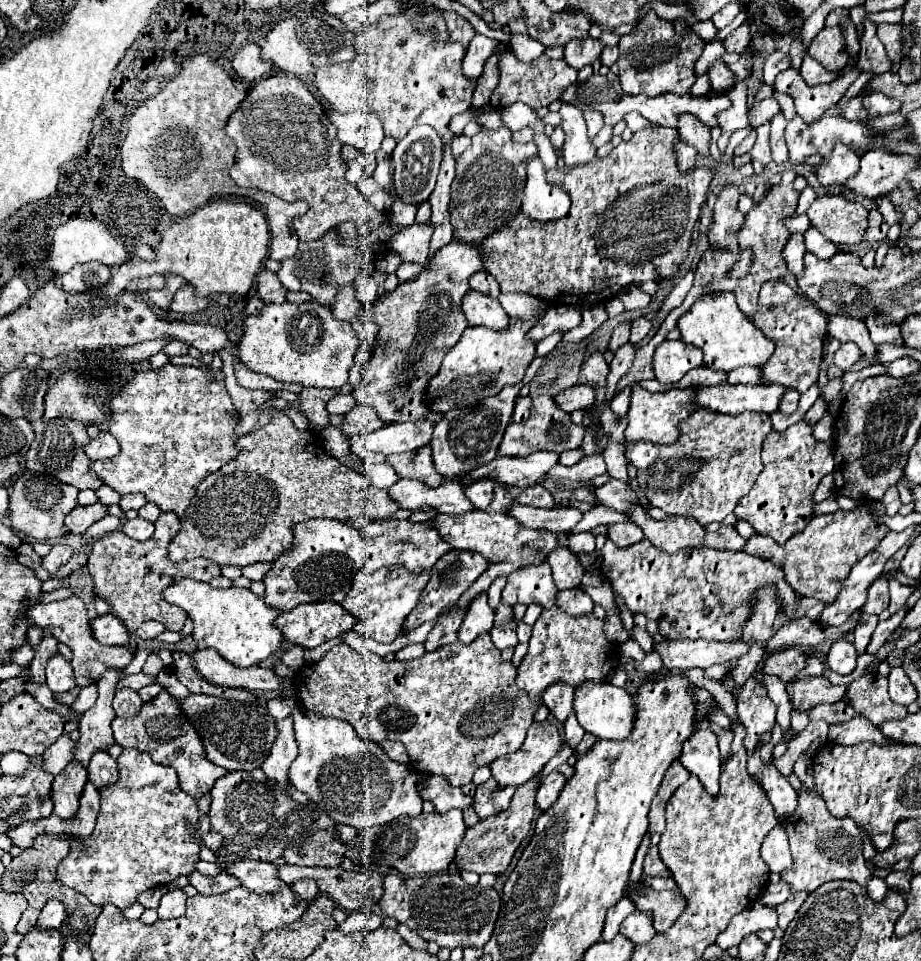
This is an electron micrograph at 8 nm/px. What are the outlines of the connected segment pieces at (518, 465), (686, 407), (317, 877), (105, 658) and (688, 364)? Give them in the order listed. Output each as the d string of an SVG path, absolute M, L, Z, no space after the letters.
M535 452L525 458L507 458L497 456L491 460L491 464L483 464L483 468L475 468L475 472L469 472L459 480L463 486L473 484L473 480L491 478L499 482L501 486L531 486L537 484L541 478L545 478L547 470L557 464L555 452Z
M639 384L631 386L631 406L627 412L627 430L625 438L629 442L653 442L653 444L673 444L679 438L677 424L685 420L691 412L695 412L695 406L691 404L691 398L695 396L697 388L687 388L687 390L669 390L669 392L647 392Z
M277 864L277 872L279 872L279 878L285 884L293 884L295 880L301 880L301 878L315 880L319 890L323 894L327 894L331 900L335 900L337 906L341 906L347 912L355 912L355 910L361 910L361 908L371 908L371 906L379 904L379 900L383 896L383 876L379 872L375 872L375 870L369 870L369 872L345 872L345 870L339 870L339 868Z
M71 596L71 598L65 598L65 600L57 600L57 602L49 602L49 604L35 604L29 608L27 612L27 618L35 624L35 626L41 626L41 628L51 628L53 630L53 636L59 640L59 642L65 642L71 652L73 652L73 670L75 670L75 682L79 688L85 688L93 682L99 680L99 676L109 670L109 668L125 668L131 664L133 660L133 654L125 648L125 646L103 646L99 644L93 634L91 634L91 626L89 626L89 618L87 618L87 610L85 610L85 604L77 598L77 596Z
M665 340L653 356L653 372L661 384L679 382L691 368L703 364L703 352L681 340Z

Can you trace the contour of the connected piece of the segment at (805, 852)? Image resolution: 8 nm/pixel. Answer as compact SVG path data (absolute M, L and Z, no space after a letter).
M805 786L799 788L797 796L799 796L797 808L789 812L781 822L781 828L789 838L791 854L793 854L793 866L781 872L781 880L789 884L791 892L801 892L801 890L813 892L815 888L819 888L829 880L845 878L865 886L873 900L883 900L887 892L887 884L883 878L871 876L871 870L867 868L863 858L863 840L859 836L857 824L849 818L845 820L833 818L821 796L811 794Z

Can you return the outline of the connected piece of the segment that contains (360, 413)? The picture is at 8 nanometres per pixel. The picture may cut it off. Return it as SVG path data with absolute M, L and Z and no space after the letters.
M353 406L345 416L343 416L343 424L339 426L341 432L345 436L355 436L367 430L377 430L381 428L383 422L377 418L377 414L371 408L365 406Z

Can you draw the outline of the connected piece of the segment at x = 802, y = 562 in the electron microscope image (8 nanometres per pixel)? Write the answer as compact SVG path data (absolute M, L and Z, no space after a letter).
M881 502L867 506L867 508L855 508L851 512L837 510L833 514L815 516L803 532L795 534L783 546L767 536L753 534L747 540L743 550L747 550L753 556L767 558L767 560L781 564L785 578L793 586L795 594L831 604L837 598L837 594L843 586L843 580L847 580L851 566L855 562L859 562L861 558L865 558L879 544L879 540L883 540L883 536L889 532L889 528L885 524L875 522L873 510L877 514L885 514Z

